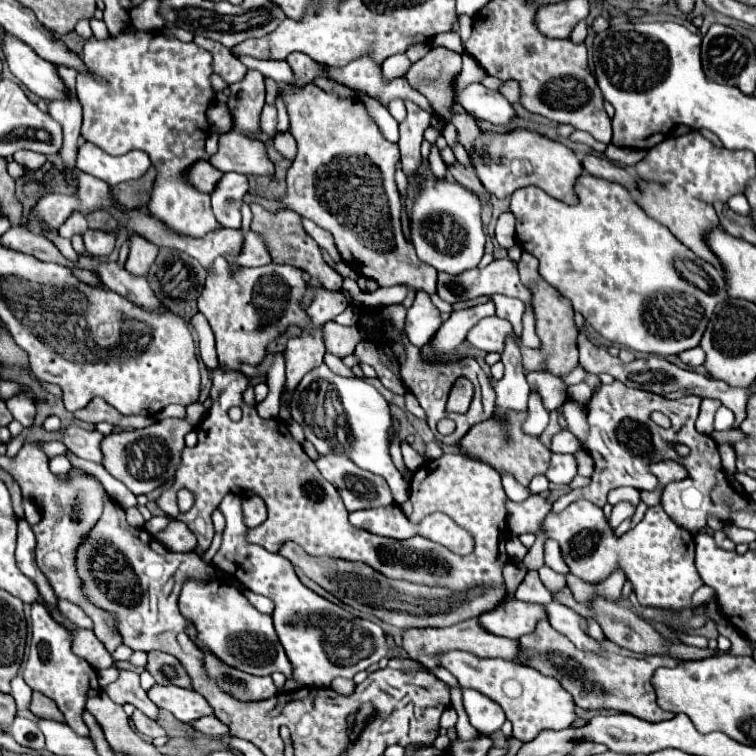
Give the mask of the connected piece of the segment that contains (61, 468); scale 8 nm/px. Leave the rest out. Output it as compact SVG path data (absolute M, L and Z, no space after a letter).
M54 456L54 458L50 458L50 470L52 470L52 474L62 476L70 468L72 468L72 464L70 464L70 460L66 456Z

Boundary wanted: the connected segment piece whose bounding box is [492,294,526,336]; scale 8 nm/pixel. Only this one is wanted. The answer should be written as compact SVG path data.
M492 296L494 304L496 304L496 316L508 320L512 326L514 326L514 332L516 336L520 336L522 332L522 314L526 310L524 302L520 302L518 298L508 298L508 296Z

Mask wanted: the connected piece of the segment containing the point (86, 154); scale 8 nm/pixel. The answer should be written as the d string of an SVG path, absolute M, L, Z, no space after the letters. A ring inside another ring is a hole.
M84 142L78 150L78 158L74 164L78 170L88 172L110 186L120 182L138 180L150 168L150 158L144 152L128 152L124 156L110 156L92 142Z

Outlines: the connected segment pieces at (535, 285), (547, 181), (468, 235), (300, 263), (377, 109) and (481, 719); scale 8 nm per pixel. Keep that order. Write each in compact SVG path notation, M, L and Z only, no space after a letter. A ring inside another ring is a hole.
M522 252L518 260L518 272L524 282L524 286L532 292L532 310L536 318L536 334L542 340L540 350L530 350L526 346L520 348L522 352L522 364L524 370L548 370L556 376L568 374L572 368L578 366L578 348L576 348L576 326L574 326L574 310L568 298L564 298L554 286L544 282L544 278L538 274L538 262L532 254Z
M514 128L510 132L482 130L480 138L476 138L468 154L478 180L482 182L486 192L494 194L496 198L506 198L516 188L532 184L564 204L576 204L572 188L576 182L576 174L580 176L584 168L570 148L548 136L524 128Z
M428 178L418 186L418 196L412 206L408 240L416 248L418 258L442 272L460 274L476 268L484 256L486 234L480 220L482 200L458 182Z
M250 204L252 208L252 224L250 230L254 230L256 234L260 234L266 240L266 248L272 256L272 262L276 264L292 264L304 272L310 274L310 282L314 282L314 286L322 286L326 290L342 290L342 278L324 262L322 254L320 254L320 246L304 232L302 228L302 218L296 212L290 210L280 210L278 214L270 214L268 210L264 210L258 204Z
M360 96L360 100L364 104L368 104L368 112L372 112L370 116L376 120L376 124L380 126L382 134L390 140L390 142L398 142L398 122L390 116L390 112L386 110L386 106L382 106L378 100L370 98L370 96Z
M462 690L462 702L464 702L464 710L468 714L470 724L484 734L492 734L494 730L500 730L506 716L500 704L492 702L488 696L482 696L476 690Z

